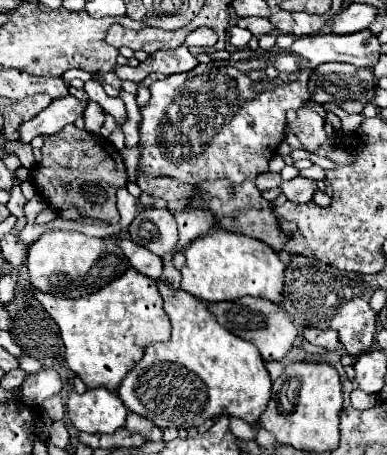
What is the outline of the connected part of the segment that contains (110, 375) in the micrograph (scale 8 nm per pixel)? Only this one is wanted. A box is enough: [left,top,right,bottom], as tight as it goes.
[31,267,171,391]

